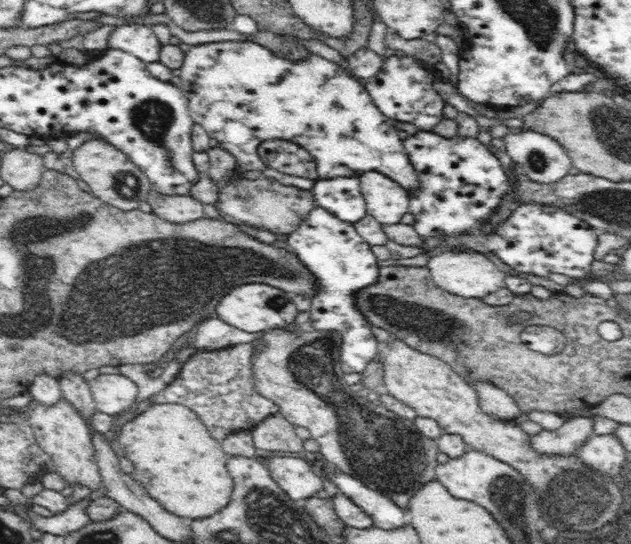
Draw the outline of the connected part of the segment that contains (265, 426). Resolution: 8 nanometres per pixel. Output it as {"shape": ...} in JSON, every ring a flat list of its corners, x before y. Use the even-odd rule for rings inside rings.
{"shape":[[280,412,270,414,251,431,255,448,269,452,303,453,303,442,295,434,295,426]]}

